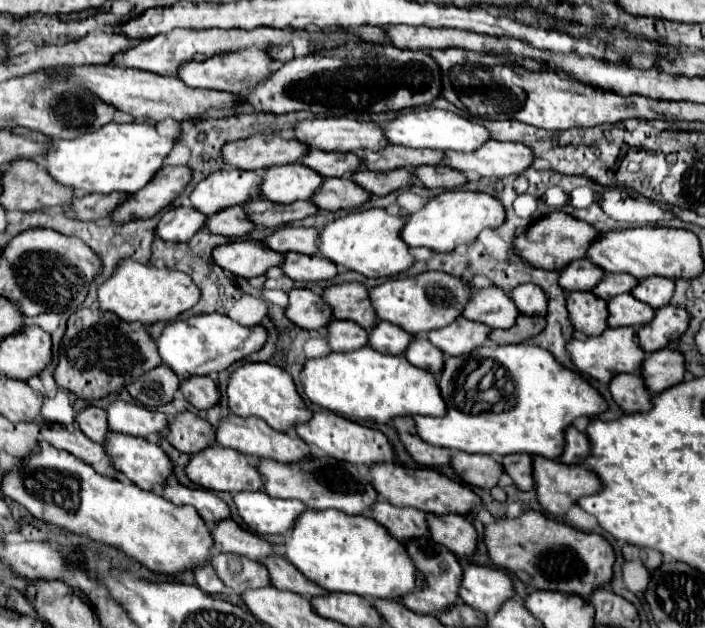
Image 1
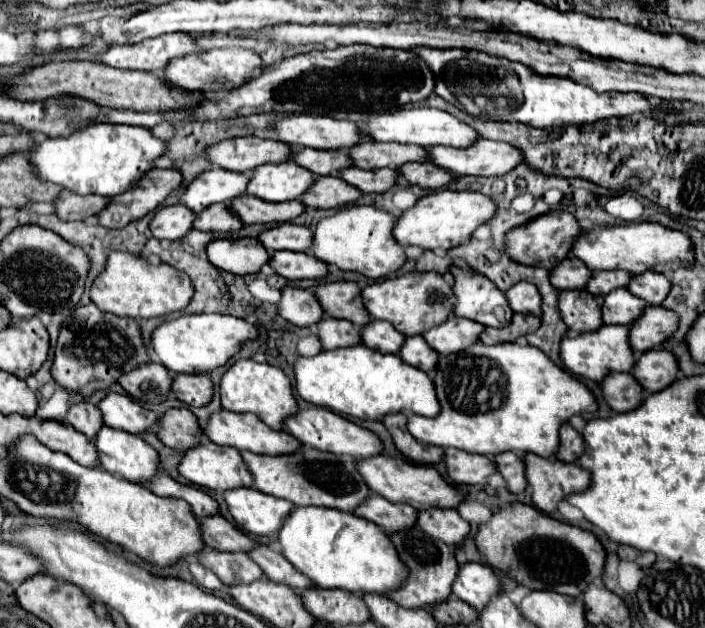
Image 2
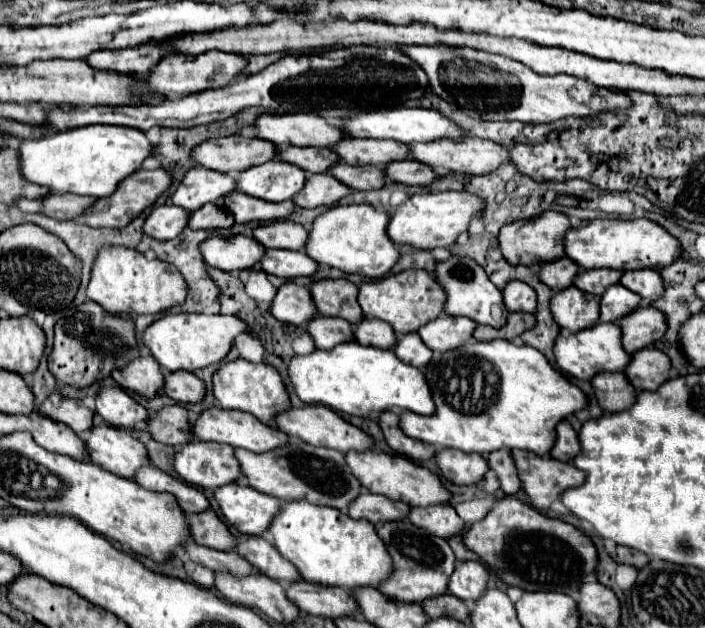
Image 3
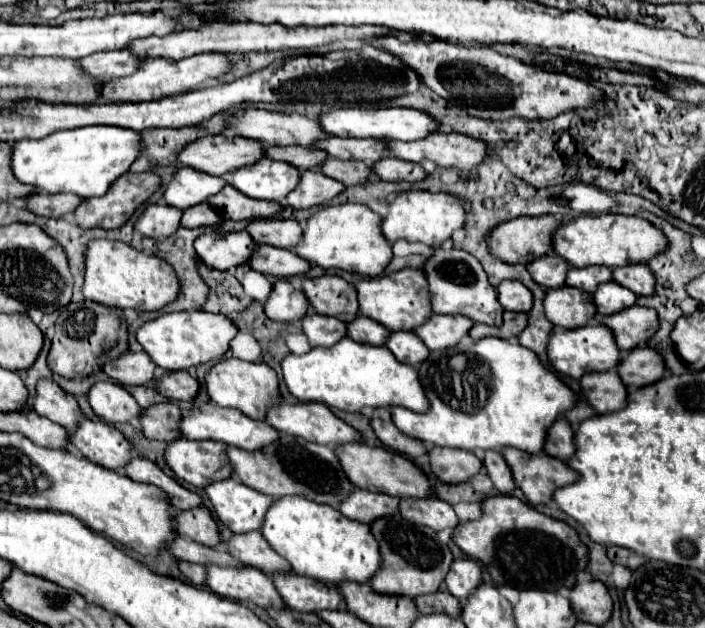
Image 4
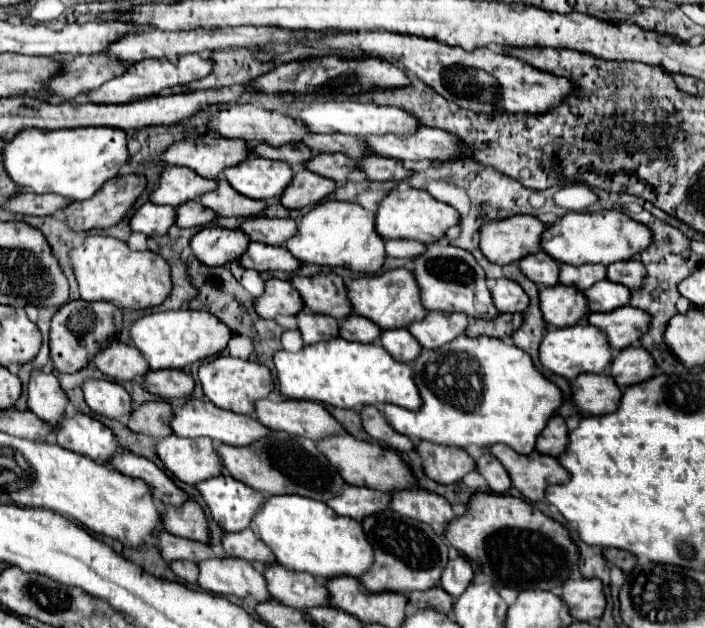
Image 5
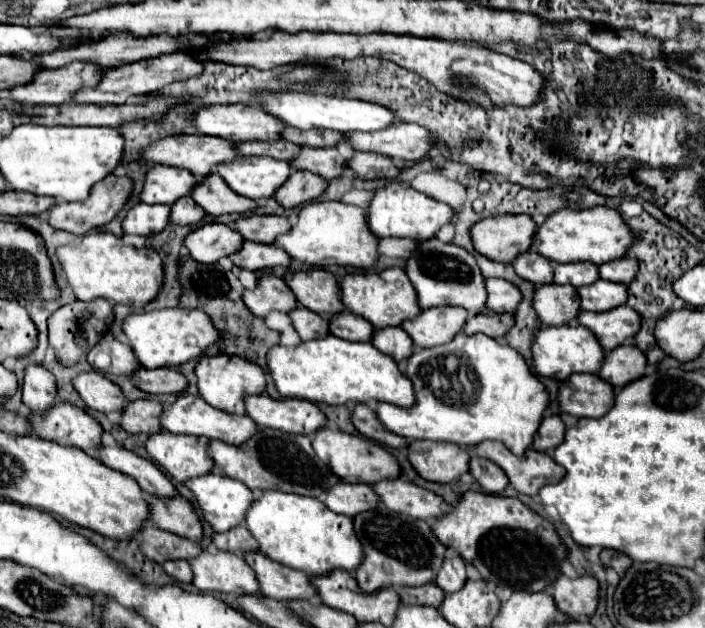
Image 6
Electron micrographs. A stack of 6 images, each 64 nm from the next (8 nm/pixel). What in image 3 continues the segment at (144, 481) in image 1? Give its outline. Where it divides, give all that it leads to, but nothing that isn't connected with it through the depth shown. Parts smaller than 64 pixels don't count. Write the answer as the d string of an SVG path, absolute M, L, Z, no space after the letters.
M98 424L84 434L84 442L94 464L122 478L132 480L136 472L150 462L146 446L122 428Z

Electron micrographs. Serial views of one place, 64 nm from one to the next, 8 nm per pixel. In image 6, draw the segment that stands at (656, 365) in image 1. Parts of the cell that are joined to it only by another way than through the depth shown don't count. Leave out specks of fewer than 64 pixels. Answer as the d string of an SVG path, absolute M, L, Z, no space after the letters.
M622 344L614 348L610 354L606 354L606 360L598 372L600 378L608 380L616 390L624 388L624 384L630 384L632 380L638 380L644 376L646 368L646 356L636 348L634 344Z

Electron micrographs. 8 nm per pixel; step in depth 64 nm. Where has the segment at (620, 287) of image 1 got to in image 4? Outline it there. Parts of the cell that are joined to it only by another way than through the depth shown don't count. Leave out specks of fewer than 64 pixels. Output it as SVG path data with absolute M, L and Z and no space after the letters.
M588 266L588 268L570 268L566 284L580 288L584 292L594 292L600 284L612 280L612 270L606 266Z

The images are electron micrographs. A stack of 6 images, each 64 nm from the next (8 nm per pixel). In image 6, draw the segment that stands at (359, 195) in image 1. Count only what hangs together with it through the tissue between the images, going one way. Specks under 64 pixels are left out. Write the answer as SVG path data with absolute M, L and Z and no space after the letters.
M298 170L290 174L290 178L278 188L274 198L284 208L296 208L300 204L316 200L326 188L328 188L328 180L324 180L322 176L306 170Z

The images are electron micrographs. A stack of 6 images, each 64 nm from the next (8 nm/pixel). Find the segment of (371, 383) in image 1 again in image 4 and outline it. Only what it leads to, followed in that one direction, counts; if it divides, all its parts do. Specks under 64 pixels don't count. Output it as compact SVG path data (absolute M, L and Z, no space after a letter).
M342 338L330 348L312 348L308 354L288 354L282 362L282 372L288 390L300 402L322 402L344 412L362 412L364 408L394 408L402 406L412 412L426 412L430 408L418 370L400 364L384 346L364 346L350 338Z

